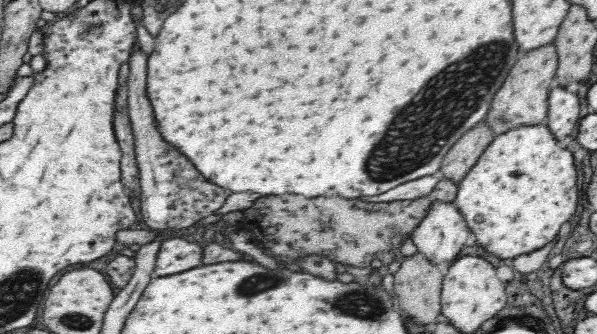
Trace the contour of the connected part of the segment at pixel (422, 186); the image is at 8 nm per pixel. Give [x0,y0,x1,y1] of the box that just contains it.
[360,174,439,203]

